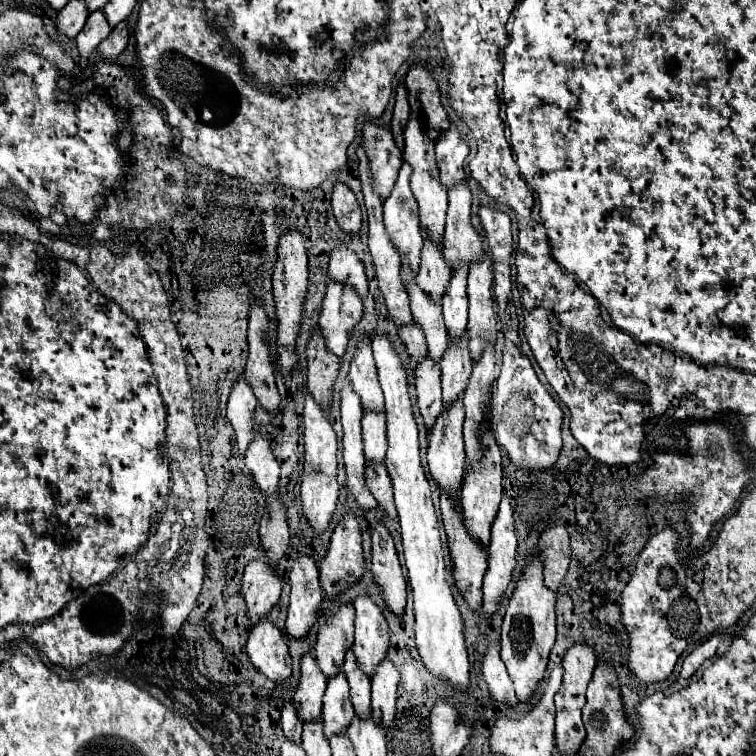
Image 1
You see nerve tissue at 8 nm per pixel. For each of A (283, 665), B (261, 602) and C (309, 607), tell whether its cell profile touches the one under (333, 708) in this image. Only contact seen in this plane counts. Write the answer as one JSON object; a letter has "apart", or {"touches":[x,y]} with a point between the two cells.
{"A":"apart","B":"apart","C":"apart"}

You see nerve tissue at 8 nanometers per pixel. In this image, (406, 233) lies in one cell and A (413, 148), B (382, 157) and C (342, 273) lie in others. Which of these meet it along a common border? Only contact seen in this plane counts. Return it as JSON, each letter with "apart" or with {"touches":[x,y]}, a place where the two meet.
{"A":{"touches":[414,197]},"B":{"touches":[395,181]},"C":"apart"}

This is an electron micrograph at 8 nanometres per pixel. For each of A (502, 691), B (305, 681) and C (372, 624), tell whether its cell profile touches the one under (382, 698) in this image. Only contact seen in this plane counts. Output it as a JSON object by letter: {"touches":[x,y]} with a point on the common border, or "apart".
{"A":"apart","B":"apart","C":{"touches":[377,665]}}

